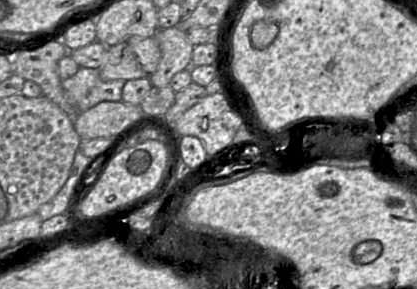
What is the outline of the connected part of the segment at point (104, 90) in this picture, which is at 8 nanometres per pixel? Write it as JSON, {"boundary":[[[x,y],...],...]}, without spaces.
{"boundary":[[[79,67],[77,73],[62,80],[64,91],[71,97],[76,111],[82,113],[100,102],[119,102],[126,81],[103,81],[98,69]]]}

